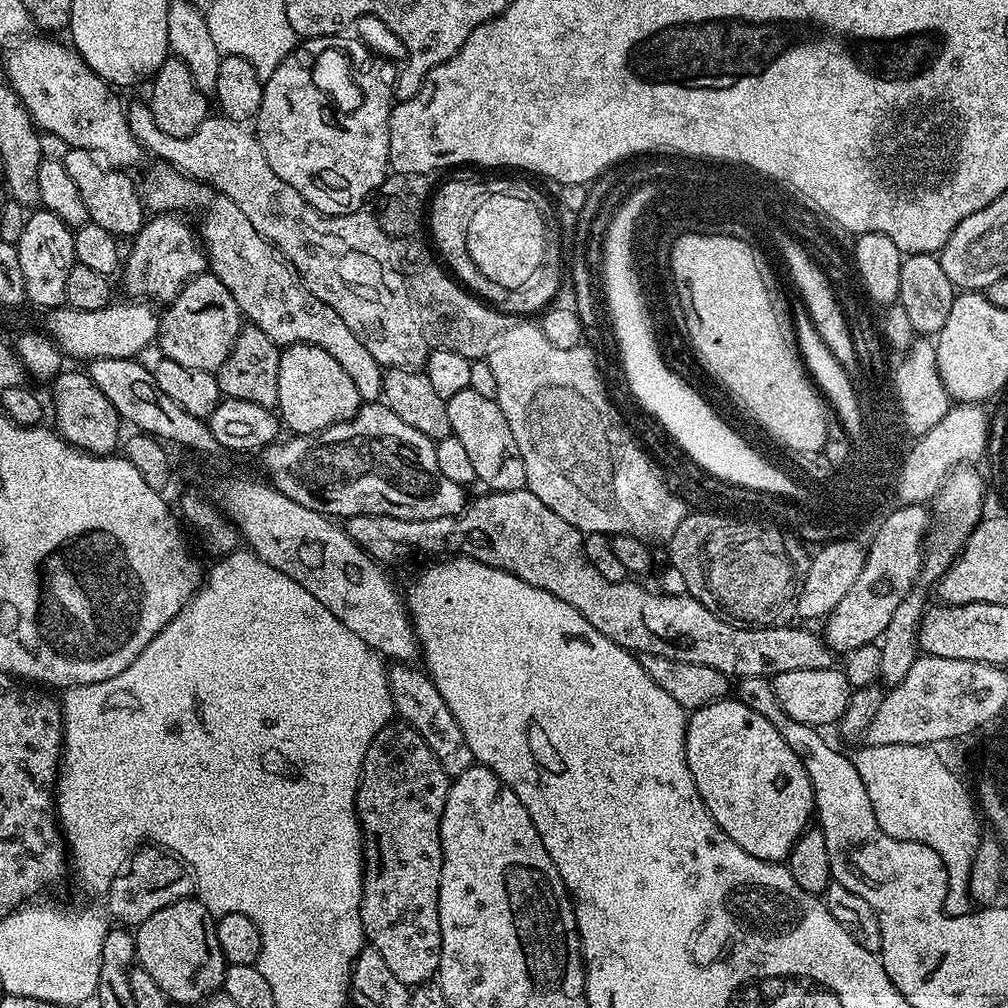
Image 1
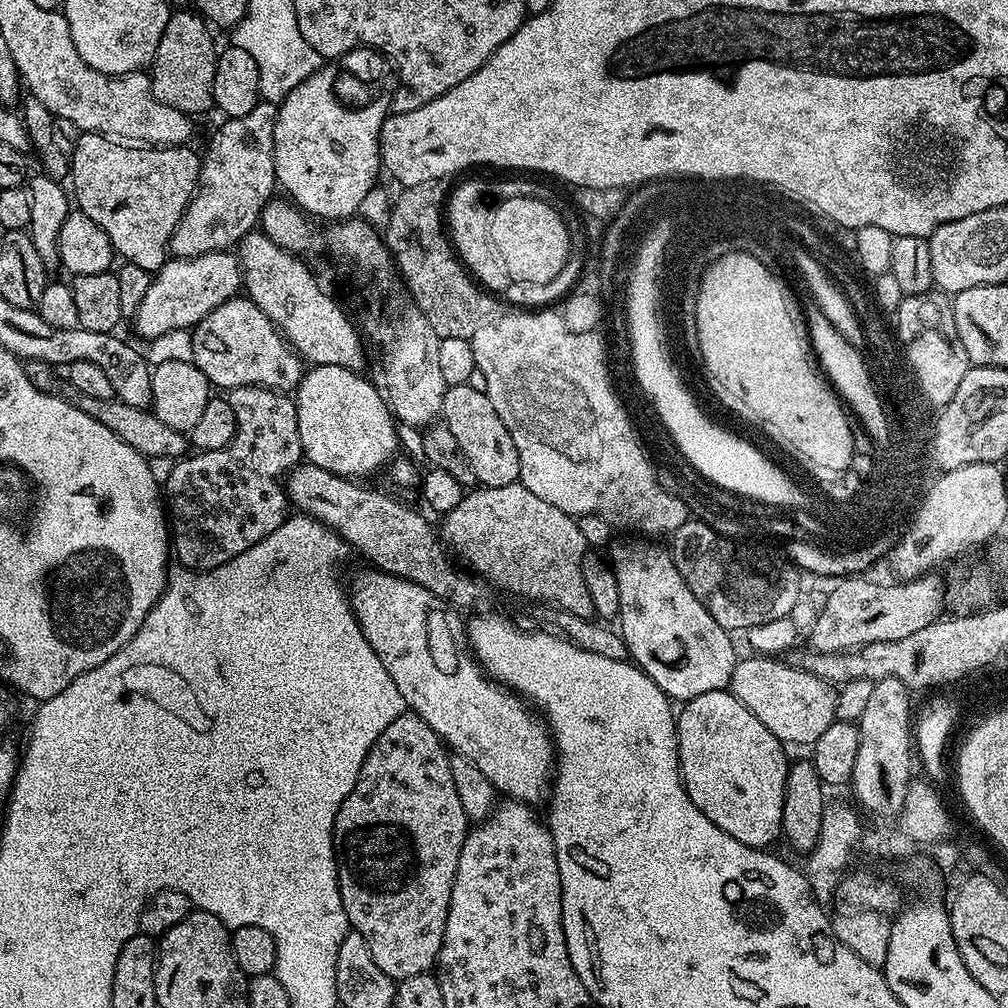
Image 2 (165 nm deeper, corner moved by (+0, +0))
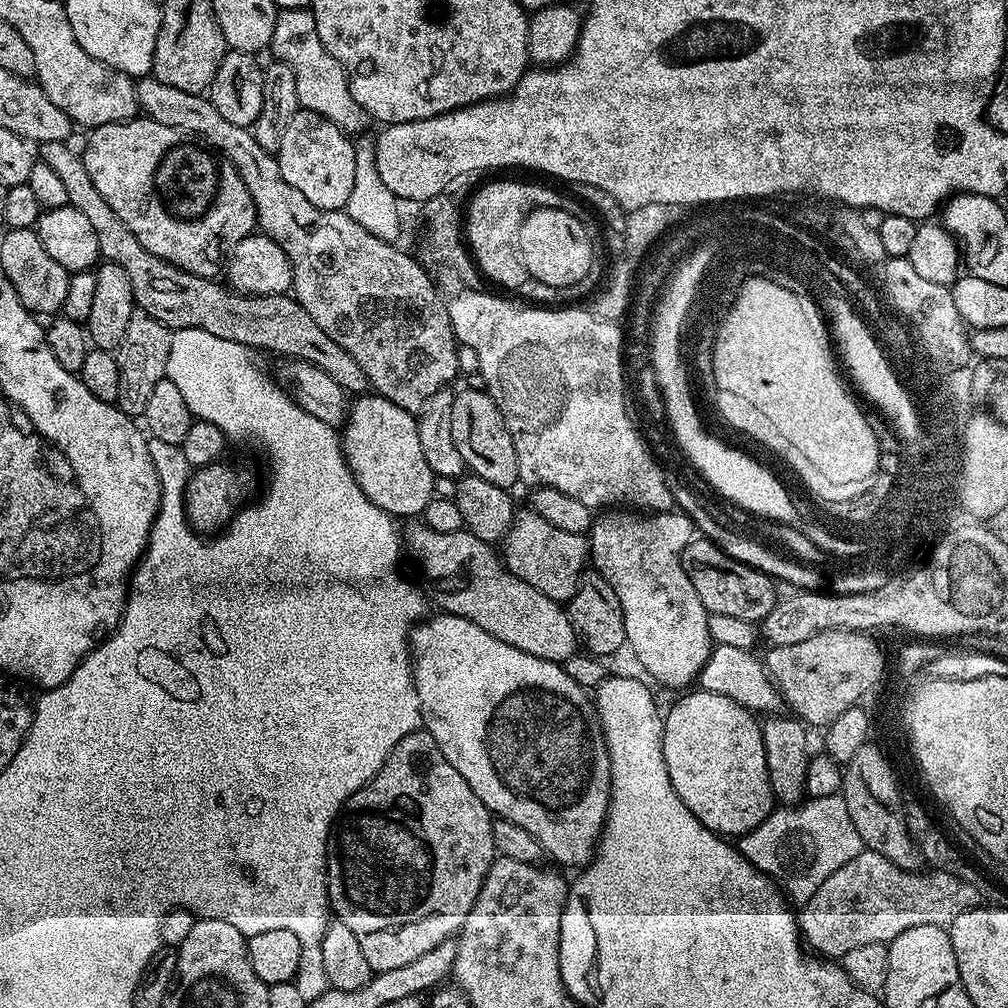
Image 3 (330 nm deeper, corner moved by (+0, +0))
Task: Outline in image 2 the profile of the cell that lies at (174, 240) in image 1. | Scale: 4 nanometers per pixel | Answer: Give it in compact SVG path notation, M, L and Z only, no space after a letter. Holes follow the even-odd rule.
M261 102L250 114L227 117L224 125L212 136L208 153L200 161L200 182L192 201L186 206L182 218L172 235L170 252L176 258L194 258L211 252L226 252L235 249L247 232L259 225L260 212L277 191L276 167L274 166L274 122L277 105Z

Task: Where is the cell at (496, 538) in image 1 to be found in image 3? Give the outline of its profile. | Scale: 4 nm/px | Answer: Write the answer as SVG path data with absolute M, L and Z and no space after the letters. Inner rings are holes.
M531 510L517 511L502 539L502 563L522 582L530 582L534 590L542 590L546 598L557 602L571 600L580 584L580 576L590 560L588 541L583 535L558 530Z

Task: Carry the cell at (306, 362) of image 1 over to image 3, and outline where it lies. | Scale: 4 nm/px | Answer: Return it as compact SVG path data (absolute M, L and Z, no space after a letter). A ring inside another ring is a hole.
M360 394L355 397L354 403L349 407L348 419L342 425L344 457L354 474L354 478L358 482L358 486L362 490L362 494L366 494L370 498L370 502L374 502L374 506L378 506L384 512L389 512L393 518L401 518L400 516L412 516L408 518L419 517L423 513L425 506L434 499L435 492L432 491L435 490L436 484L438 484L438 477L432 473L430 466L426 466L426 458L422 458L422 446L418 443L416 421L417 417L413 413L407 412L402 406L398 406L394 402L390 402L385 396L379 394Z

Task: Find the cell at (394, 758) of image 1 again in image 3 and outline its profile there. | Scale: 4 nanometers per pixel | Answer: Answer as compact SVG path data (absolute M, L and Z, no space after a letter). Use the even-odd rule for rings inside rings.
M427 730L406 733L398 742L398 746L390 750L382 770L378 770L378 774L374 774L374 778L370 778L366 786L358 789L341 806L328 835L328 906L331 915L346 922L346 927L354 933L354 938L358 938L358 946L366 962L370 962L373 973L398 970L398 966L406 966L409 962L422 958L422 954L430 954L430 950L434 950L438 942L446 942L459 933L460 927L466 922L466 914L470 914L478 898L478 890L482 888L482 882L490 870L492 861L498 856L492 837L493 819L482 798L478 798L478 794L470 790L470 782L466 782L466 778L462 778L462 774L458 774L458 770L450 766L450 762L446 762L442 750L438 750L438 742L434 742Z

